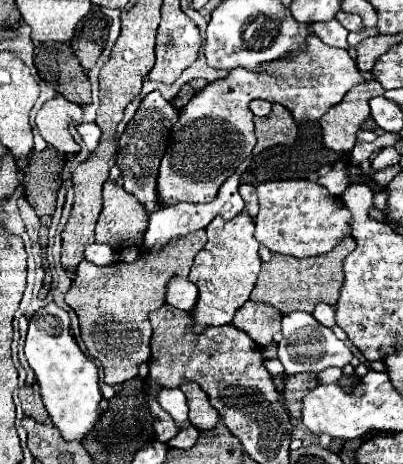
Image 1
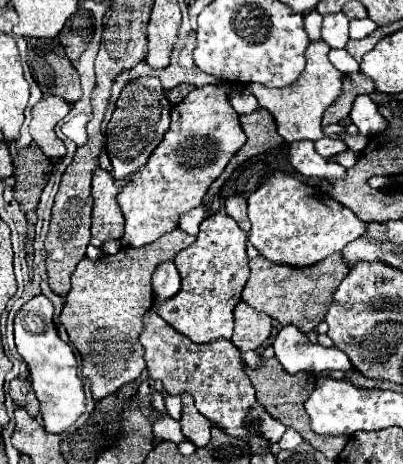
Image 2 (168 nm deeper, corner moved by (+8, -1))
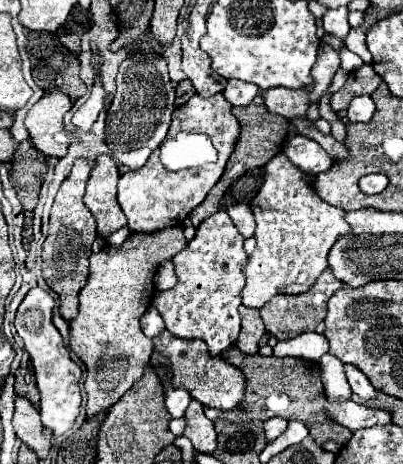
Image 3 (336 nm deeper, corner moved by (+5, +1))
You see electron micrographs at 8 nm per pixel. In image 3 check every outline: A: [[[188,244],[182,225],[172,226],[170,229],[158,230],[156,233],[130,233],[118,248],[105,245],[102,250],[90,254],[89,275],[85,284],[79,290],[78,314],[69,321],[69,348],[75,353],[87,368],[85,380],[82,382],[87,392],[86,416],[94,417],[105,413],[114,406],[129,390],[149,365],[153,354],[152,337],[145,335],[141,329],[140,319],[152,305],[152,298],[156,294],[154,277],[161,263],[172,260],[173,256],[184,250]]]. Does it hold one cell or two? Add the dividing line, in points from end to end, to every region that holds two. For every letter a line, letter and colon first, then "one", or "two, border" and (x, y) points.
A: one

